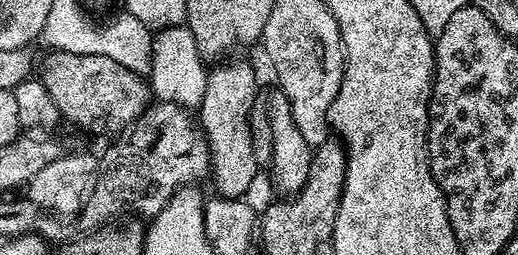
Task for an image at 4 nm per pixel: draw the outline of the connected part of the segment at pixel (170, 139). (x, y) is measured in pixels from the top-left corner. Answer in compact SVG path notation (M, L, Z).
M166 99L150 104L146 113L135 122L129 136L131 141L124 145L111 145L101 153L101 168L95 178L93 195L89 195L77 217L83 228L80 230L102 230L119 219L114 217L122 213L143 219L155 217L180 187L194 186L199 183L195 181L208 176L211 152L207 138L198 120L181 106Z

